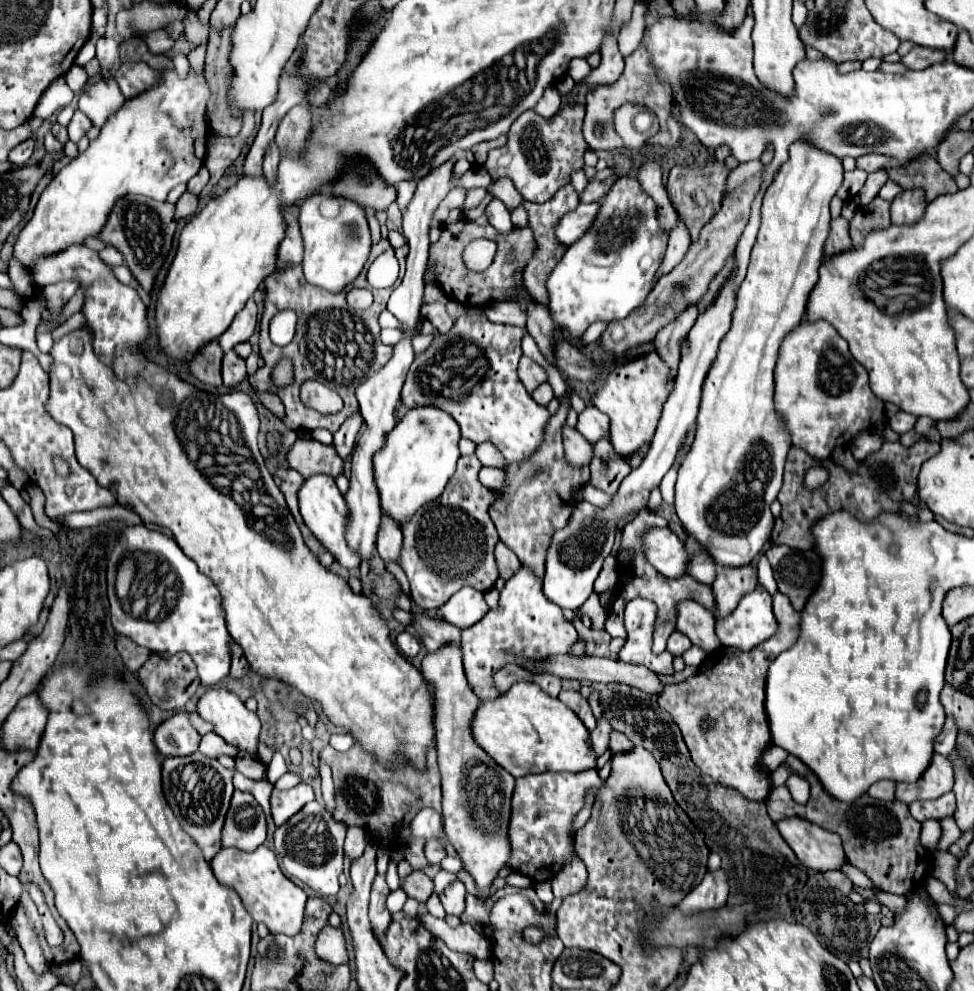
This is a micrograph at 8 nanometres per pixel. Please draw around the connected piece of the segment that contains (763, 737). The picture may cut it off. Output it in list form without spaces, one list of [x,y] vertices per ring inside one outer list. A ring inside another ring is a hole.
[[[773,595],[773,613],[779,629],[771,639],[747,653],[739,653],[735,647],[721,649],[717,655],[709,655],[701,673],[697,671],[679,685],[665,685],[659,695],[659,707],[679,725],[693,763],[715,783],[739,791],[749,801],[765,801],[771,793],[771,775],[761,765],[763,753],[771,747],[771,729],[765,713],[767,669],[797,639],[799,629],[799,611],[791,607],[787,595]]]

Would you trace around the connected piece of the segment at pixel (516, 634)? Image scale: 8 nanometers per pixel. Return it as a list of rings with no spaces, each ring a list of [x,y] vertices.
[[[521,565],[519,571],[505,583],[499,607],[491,609],[479,623],[465,629],[461,635],[461,651],[467,681],[479,699],[493,699],[499,693],[493,687],[491,675],[499,667],[507,663],[521,665],[523,661],[545,659],[557,653],[569,653],[575,641],[575,627],[569,621],[565,621],[561,609],[543,595],[541,577],[533,575],[529,567]]]

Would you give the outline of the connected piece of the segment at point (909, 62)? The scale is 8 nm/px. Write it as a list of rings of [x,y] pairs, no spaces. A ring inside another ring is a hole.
[[[913,47],[903,59],[901,63],[905,63],[909,69],[927,69],[933,63],[943,63],[947,59],[947,51],[941,49],[929,49],[929,47]]]

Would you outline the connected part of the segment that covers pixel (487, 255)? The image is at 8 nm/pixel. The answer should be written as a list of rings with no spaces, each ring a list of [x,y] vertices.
[[[477,239],[463,251],[463,262],[468,269],[482,271],[488,268],[496,255],[497,243],[488,239]]]

